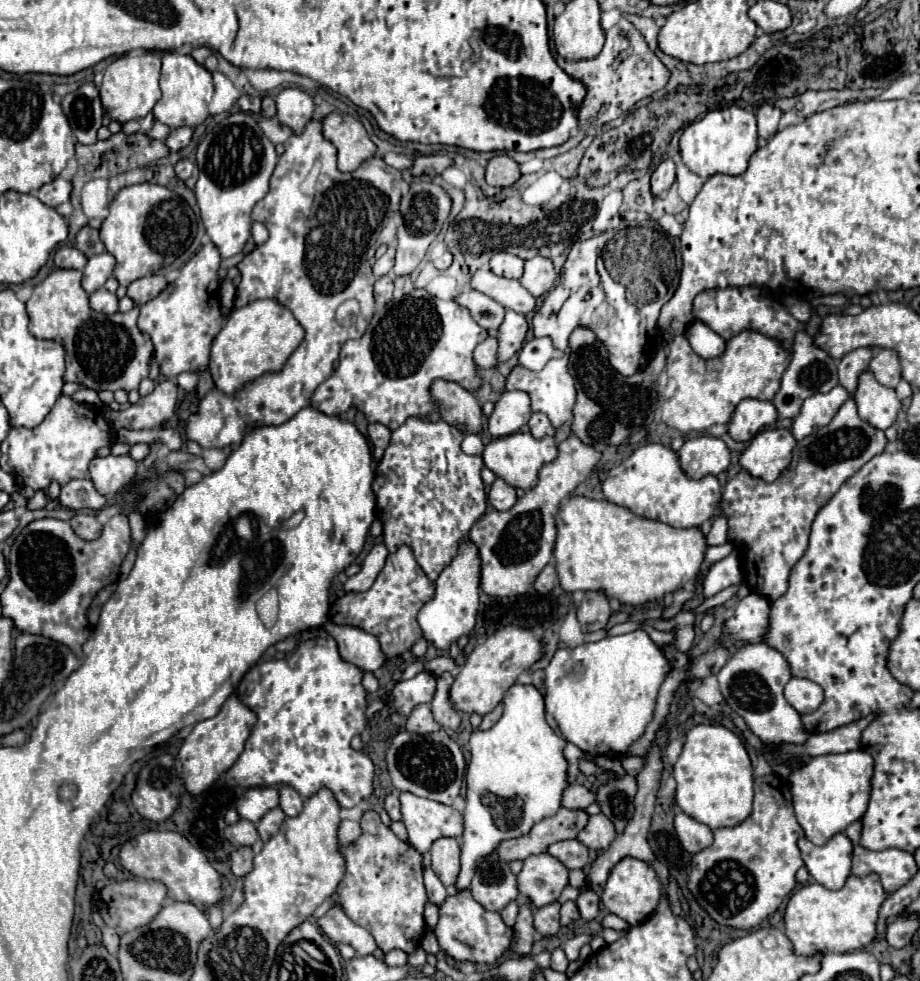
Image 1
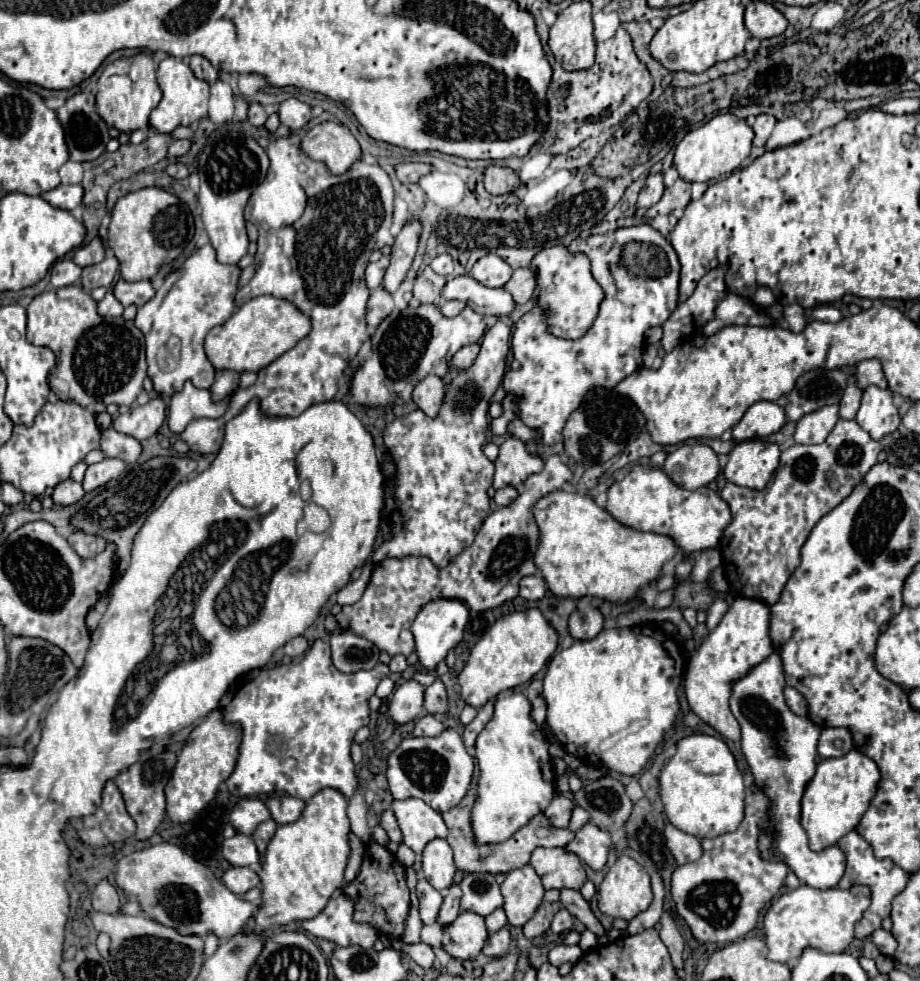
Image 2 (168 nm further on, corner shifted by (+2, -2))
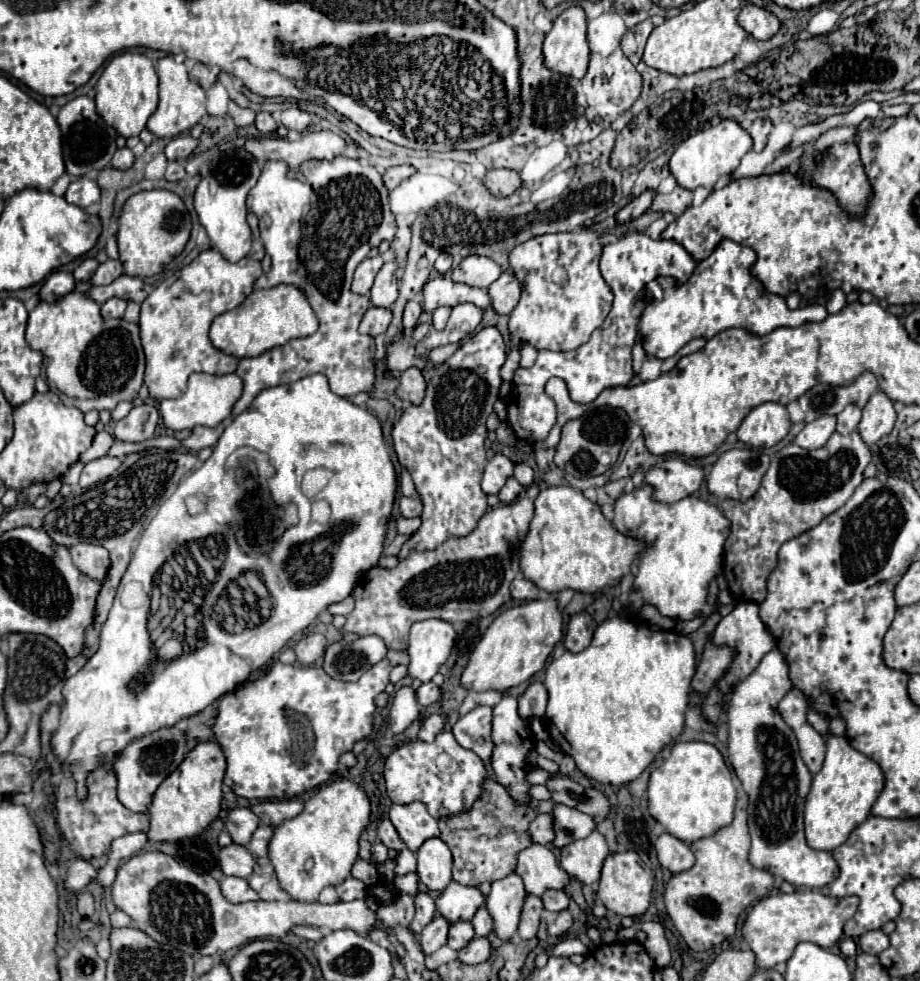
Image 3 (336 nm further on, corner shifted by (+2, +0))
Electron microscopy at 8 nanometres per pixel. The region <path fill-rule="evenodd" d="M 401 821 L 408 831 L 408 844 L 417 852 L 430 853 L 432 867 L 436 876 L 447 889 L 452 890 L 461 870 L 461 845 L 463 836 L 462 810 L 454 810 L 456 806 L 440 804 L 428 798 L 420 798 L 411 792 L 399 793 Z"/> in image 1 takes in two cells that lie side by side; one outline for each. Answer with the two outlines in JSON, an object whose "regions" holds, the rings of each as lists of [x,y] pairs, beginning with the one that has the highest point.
{"regions":[[[[411,792],[399,793],[401,821],[408,831],[408,844],[415,848],[417,852],[424,854],[430,850],[433,842],[438,838],[451,837],[457,840],[463,836],[463,815],[462,810],[454,810],[456,806],[440,804],[428,798],[420,798]]],[[[451,837],[438,838],[430,847],[432,867],[447,889],[452,890],[461,870],[460,840]]]]}

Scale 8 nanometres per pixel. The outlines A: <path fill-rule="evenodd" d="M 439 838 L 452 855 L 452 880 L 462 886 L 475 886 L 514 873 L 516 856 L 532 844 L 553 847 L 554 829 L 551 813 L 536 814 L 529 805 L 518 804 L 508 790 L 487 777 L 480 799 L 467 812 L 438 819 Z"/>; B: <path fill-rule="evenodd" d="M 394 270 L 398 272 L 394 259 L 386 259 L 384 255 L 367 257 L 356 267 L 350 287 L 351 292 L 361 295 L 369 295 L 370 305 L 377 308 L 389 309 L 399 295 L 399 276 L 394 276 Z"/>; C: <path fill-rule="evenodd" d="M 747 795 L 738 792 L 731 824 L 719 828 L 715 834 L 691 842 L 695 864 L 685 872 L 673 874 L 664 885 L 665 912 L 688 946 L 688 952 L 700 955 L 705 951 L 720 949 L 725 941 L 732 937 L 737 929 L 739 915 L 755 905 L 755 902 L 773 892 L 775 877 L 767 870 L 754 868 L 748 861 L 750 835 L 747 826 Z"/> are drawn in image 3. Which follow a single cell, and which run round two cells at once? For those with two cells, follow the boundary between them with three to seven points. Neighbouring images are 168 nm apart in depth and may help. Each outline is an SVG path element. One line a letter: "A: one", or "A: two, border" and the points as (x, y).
A: two, border (536, 814), (528, 826), (529, 837), (533, 843)
B: two, border (385, 260), (375, 274), (368, 292), (369, 294)
C: one

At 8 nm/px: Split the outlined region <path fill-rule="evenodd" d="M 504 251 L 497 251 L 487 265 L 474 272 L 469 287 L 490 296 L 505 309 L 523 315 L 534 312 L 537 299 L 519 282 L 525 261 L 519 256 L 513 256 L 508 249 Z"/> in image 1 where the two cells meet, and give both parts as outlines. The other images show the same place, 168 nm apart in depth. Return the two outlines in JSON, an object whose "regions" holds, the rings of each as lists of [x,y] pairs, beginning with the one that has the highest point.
{"regions":[[[[505,249],[497,251],[489,260],[489,269],[493,274],[503,276],[508,279],[519,279],[524,271],[525,261],[519,256],[513,256],[510,250]]],[[[483,265],[474,272],[469,287],[471,290],[483,292],[494,299],[505,309],[520,314],[528,314],[536,309],[536,298],[520,284],[519,279],[508,279],[498,276],[490,271],[489,265]]]]}

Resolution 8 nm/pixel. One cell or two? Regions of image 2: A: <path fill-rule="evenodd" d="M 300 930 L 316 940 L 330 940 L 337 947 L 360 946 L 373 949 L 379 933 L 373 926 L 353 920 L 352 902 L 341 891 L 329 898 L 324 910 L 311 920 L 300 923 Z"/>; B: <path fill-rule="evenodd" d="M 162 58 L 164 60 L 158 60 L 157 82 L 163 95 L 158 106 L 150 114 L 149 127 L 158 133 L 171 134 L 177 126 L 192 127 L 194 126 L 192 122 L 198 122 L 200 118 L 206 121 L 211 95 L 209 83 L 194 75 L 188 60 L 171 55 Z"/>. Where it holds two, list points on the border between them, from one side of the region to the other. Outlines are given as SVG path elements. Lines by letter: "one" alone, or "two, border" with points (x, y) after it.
A: one
B: one

